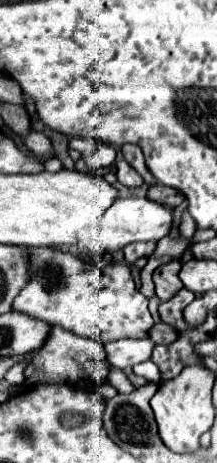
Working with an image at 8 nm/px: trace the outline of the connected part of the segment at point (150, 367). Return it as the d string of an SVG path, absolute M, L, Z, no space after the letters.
M145 361L141 365L137 365L137 369L133 369L135 375L141 375L145 377L147 381L151 383L159 383L161 381L161 375L159 375L159 367L153 363L153 361Z

